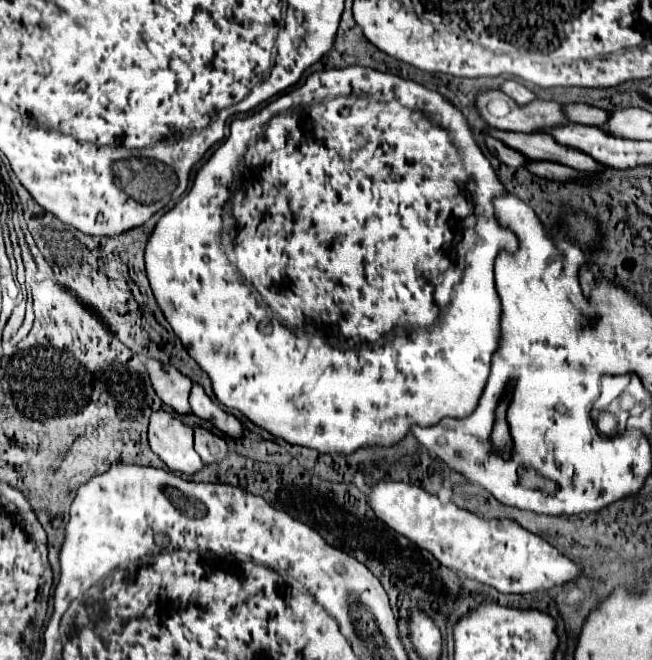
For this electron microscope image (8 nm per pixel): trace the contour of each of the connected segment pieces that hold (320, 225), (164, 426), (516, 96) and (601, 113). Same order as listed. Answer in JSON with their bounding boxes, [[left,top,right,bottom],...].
[[146,66,518,454],[148,410,204,474],[500,80,536,106],[564,104,608,126]]

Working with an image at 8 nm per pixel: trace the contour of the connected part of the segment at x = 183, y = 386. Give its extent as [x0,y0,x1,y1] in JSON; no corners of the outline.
[146,360,192,414]

